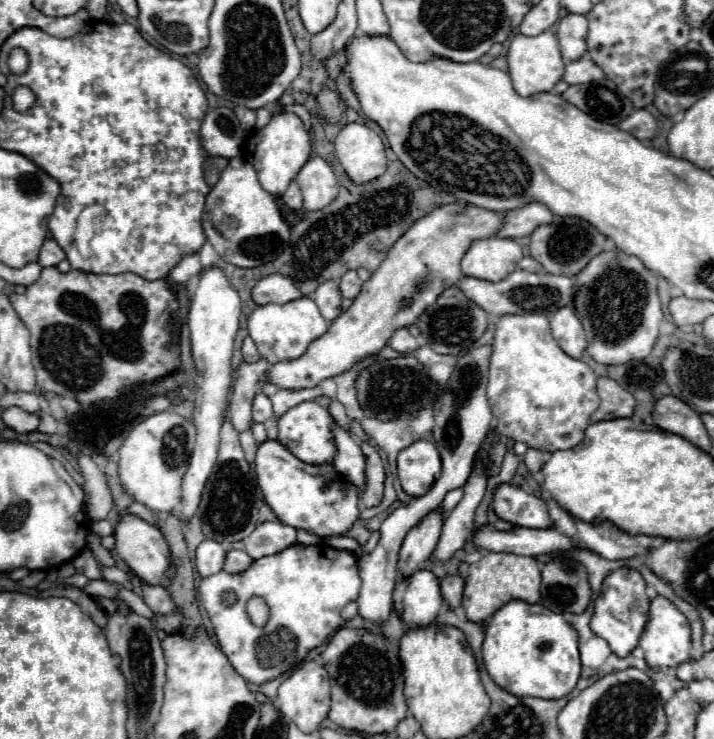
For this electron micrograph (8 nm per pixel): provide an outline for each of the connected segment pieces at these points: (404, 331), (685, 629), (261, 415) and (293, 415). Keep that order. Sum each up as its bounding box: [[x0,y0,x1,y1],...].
[[388,328,418,354],[640,596,690,670],[252,394,272,422],[278,402,336,464]]

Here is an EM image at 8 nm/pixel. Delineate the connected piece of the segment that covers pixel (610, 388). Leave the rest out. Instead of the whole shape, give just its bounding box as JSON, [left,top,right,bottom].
[590,376,636,422]

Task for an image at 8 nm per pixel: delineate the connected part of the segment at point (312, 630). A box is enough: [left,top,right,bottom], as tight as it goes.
[198,544,360,684]

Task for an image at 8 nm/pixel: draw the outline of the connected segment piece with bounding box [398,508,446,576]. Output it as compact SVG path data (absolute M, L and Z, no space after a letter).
M436 508L428 516L424 516L424 520L420 520L420 524L416 524L416 528L410 528L408 536L404 538L404 544L400 550L400 560L398 560L400 570L404 570L404 576L422 568L424 562L430 558L430 554L434 552L434 548L440 540L444 516L446 516L446 512Z

